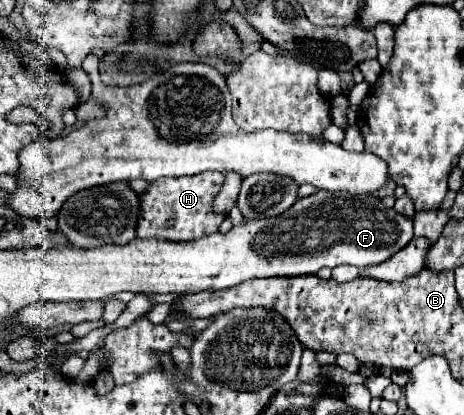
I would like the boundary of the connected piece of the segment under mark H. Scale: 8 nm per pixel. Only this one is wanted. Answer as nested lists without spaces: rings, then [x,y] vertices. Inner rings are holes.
[[[206,171],[190,177],[176,179],[158,179],[148,183],[146,191],[138,193],[140,215],[136,225],[138,237],[166,237],[170,241],[190,241],[204,237],[208,233],[216,233],[226,219],[224,213],[216,213],[212,203],[220,193],[224,183],[224,173]],[[166,219],[176,219],[174,227],[166,227]]]

